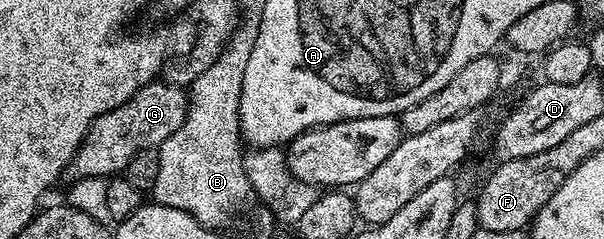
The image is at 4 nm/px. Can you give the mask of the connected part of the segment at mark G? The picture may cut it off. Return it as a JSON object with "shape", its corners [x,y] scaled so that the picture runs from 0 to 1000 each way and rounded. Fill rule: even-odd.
{"shape":[[[267,326],[255,335],[250,351],[240,351],[215,418],[204,427],[204,444],[190,444],[190,460],[157,494],[146,561],[141,565],[139,603],[129,619],[121,653],[118,720],[123,724],[119,732],[127,745],[136,736],[187,745],[205,724],[207,699],[232,632],[265,623],[270,590],[283,577],[283,561],[290,561],[290,544],[296,544],[296,527],[303,527],[311,456],[313,406],[305,364],[278,347]]]}

